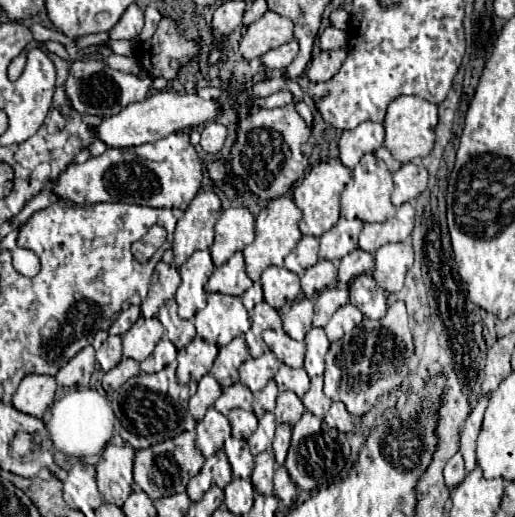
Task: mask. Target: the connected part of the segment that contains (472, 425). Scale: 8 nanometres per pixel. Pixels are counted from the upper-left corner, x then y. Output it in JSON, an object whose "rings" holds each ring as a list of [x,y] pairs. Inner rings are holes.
{"rings":[[[489,393],[479,399],[477,407],[471,411],[471,415],[467,417],[467,421],[465,421],[463,429],[461,429],[461,447],[459,447],[459,451],[461,451],[461,455],[465,459],[465,469],[467,471],[475,469],[475,439],[479,435],[487,403],[489,403]]]}

